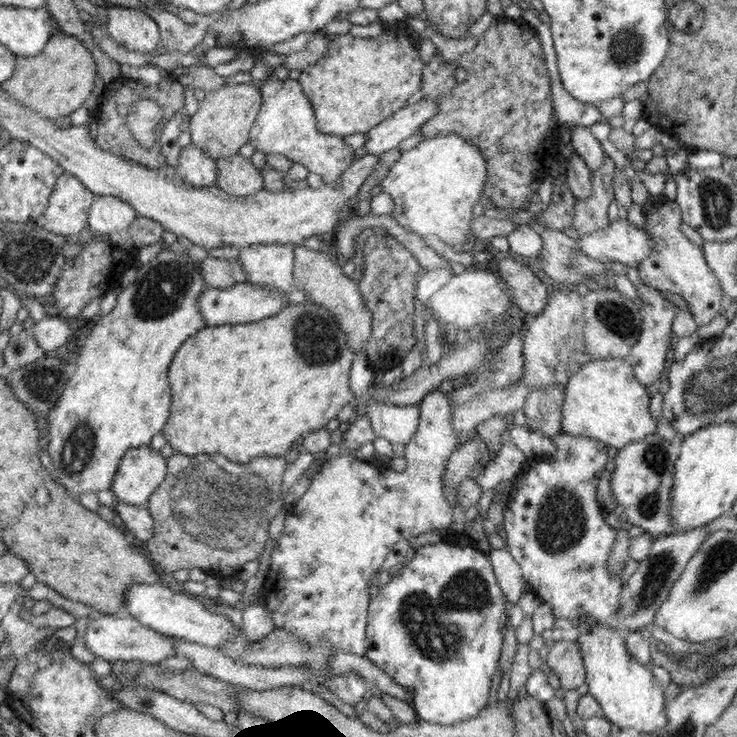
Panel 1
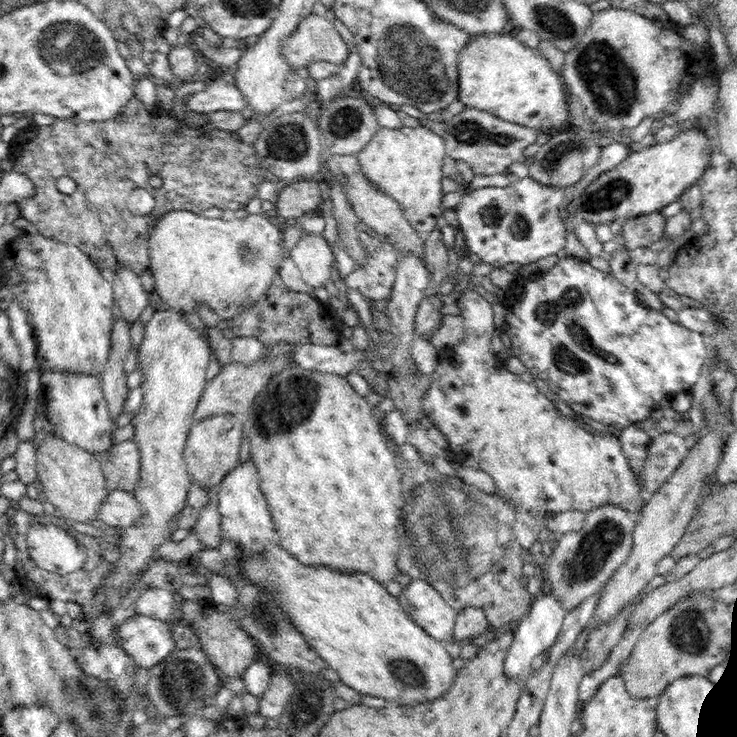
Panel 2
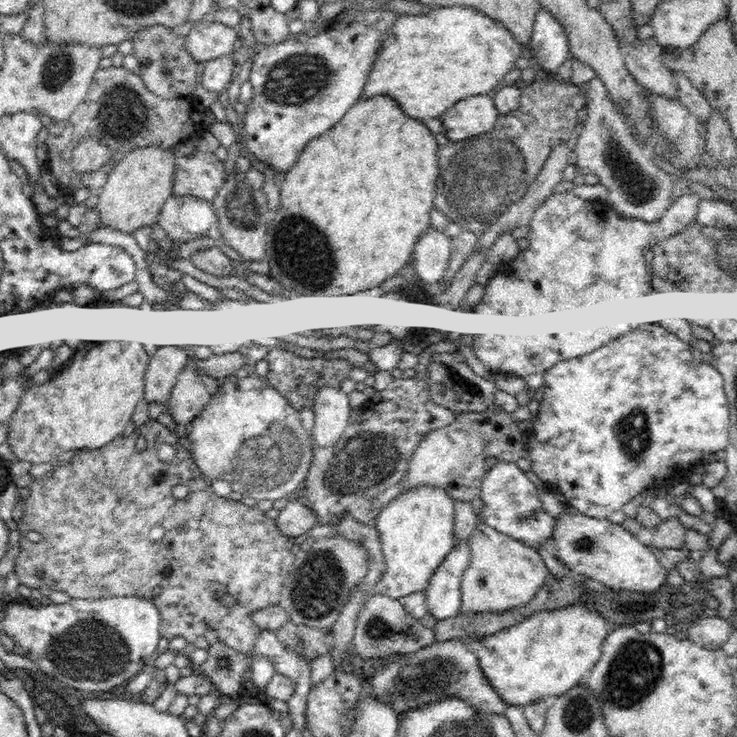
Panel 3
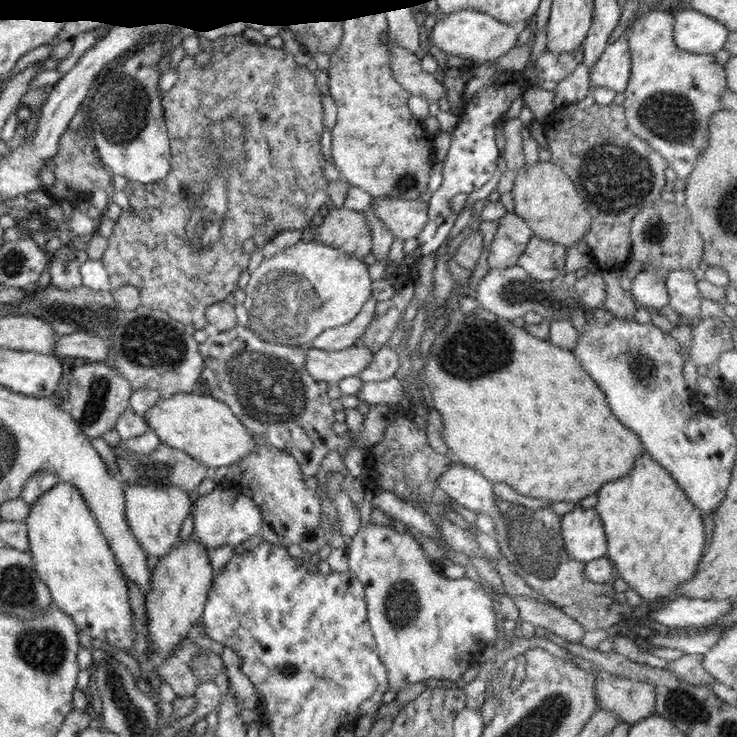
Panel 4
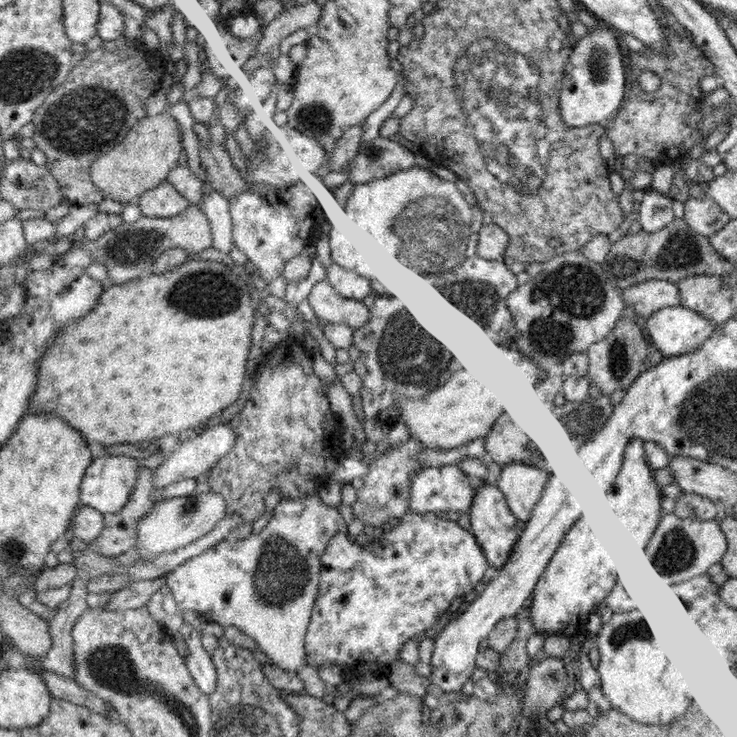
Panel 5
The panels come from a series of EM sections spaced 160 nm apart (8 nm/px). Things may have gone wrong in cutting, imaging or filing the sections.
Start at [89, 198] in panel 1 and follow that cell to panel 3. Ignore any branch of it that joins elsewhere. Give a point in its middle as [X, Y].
[208, 40]

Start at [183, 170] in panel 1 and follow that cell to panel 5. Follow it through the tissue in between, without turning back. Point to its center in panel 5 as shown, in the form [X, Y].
[160, 202]

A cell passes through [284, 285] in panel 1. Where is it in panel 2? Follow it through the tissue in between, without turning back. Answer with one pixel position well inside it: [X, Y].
[213, 447]

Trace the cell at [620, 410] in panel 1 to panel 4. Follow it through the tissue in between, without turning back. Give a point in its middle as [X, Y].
[203, 427]

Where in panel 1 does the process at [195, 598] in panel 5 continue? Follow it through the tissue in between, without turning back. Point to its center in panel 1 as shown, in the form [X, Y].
[336, 536]

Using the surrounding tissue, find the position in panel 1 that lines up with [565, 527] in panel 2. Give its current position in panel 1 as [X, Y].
[244, 609]

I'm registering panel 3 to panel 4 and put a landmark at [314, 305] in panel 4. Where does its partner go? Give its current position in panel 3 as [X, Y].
[263, 425]

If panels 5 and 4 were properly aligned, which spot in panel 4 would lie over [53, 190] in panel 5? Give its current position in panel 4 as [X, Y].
[646, 249]

